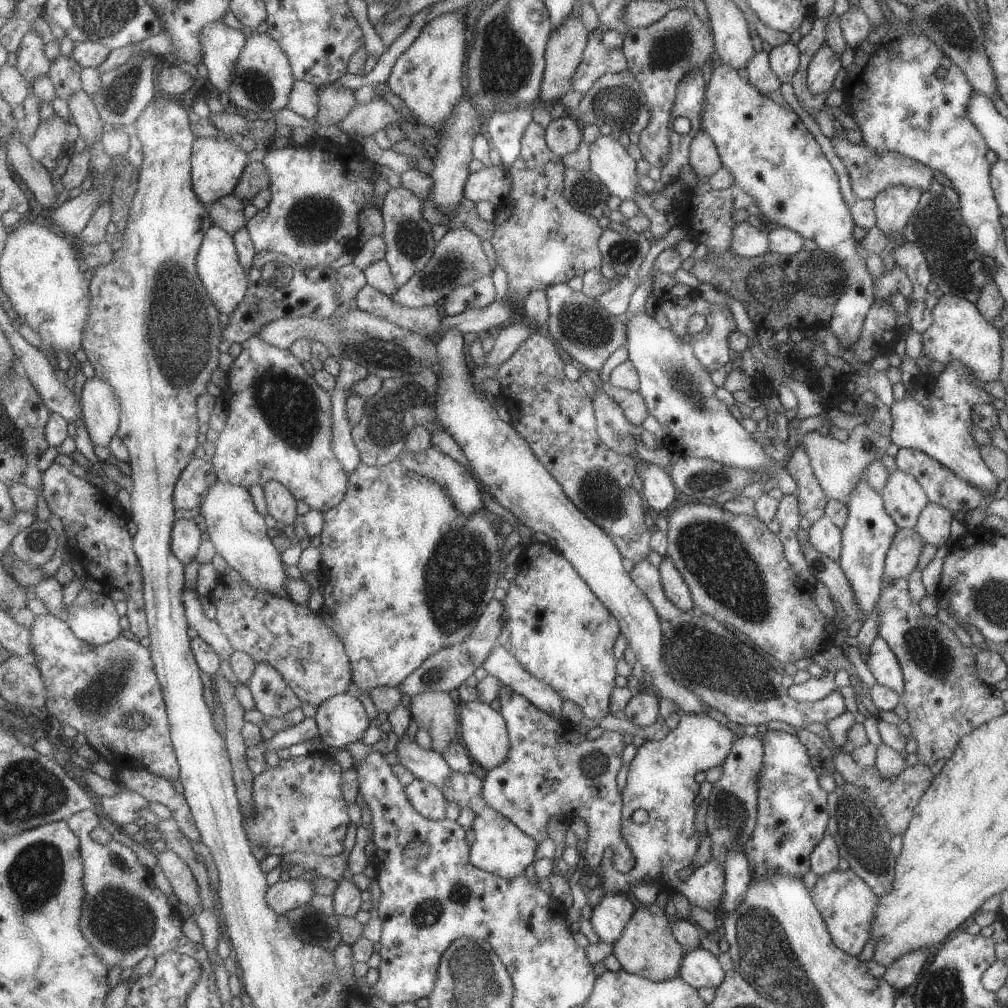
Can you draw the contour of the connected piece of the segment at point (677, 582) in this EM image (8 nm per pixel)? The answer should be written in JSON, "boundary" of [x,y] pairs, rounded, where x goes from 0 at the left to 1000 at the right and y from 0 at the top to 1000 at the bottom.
{"boundary":[[[659,551],[656,554],[653,566],[659,590],[672,601],[675,606],[688,603],[689,601],[686,595],[684,584],[680,576],[675,572],[670,562],[668,562],[668,558],[666,558],[664,552]]]}

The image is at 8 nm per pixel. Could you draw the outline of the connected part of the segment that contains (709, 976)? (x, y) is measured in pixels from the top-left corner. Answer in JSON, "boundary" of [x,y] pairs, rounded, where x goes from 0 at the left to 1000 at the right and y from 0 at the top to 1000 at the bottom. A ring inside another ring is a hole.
{"boundary":[[[689,939],[676,950],[672,969],[686,980],[711,980],[718,970],[718,962],[711,949],[703,943]]]}

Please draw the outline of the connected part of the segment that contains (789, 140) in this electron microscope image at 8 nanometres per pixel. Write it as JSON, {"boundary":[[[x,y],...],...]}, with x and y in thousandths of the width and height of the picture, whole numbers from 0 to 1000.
{"boundary":[[[715,63],[707,69],[698,96],[699,109],[693,123],[709,144],[715,165],[723,169],[727,177],[725,185],[735,187],[749,198],[756,221],[763,225],[783,226],[798,238],[807,238],[811,247],[822,250],[832,258],[834,267],[838,270],[838,282],[826,306],[822,324],[832,343],[844,348],[844,341],[852,335],[858,313],[866,302],[867,283],[864,281],[864,272],[860,270],[858,257],[848,248],[850,239],[844,232],[846,217],[842,212],[842,205],[838,204],[834,196],[830,174],[826,167],[789,111],[756,94],[747,84],[732,75],[725,65]]]}

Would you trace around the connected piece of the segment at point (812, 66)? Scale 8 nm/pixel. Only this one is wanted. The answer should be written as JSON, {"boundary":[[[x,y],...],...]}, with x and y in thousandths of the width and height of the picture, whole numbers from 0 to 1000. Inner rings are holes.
{"boundary":[[[818,42],[811,52],[807,54],[800,67],[801,89],[805,93],[813,93],[821,90],[828,73],[834,67],[832,56],[822,48]]]}

